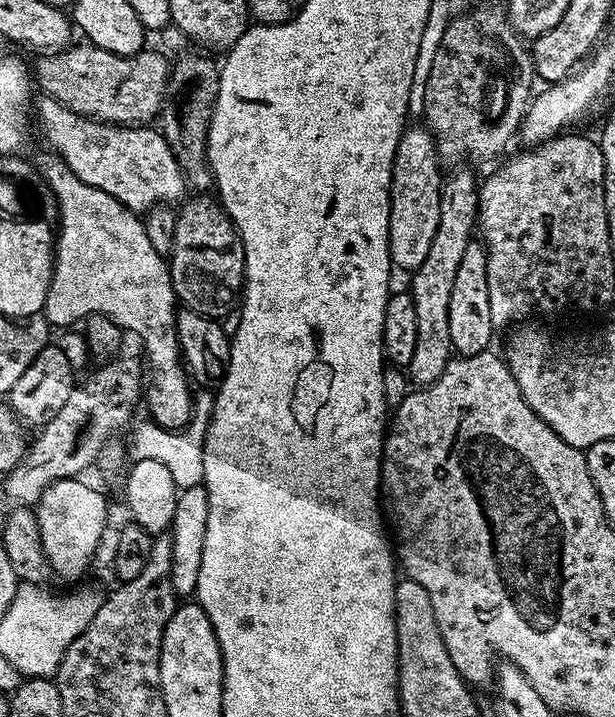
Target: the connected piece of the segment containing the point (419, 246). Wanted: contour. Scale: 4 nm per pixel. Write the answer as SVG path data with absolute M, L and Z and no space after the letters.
M405 127L402 138L398 142L392 167L392 205L388 245L393 265L399 271L401 268L405 274L411 274L418 266L422 266L426 254L430 254L434 234L438 234L438 210L442 187L441 161L436 151L436 137L428 131L427 127L419 127Z

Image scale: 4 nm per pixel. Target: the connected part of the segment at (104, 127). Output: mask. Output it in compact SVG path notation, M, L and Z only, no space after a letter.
M49 96L35 101L34 124L35 127L36 124L40 127L45 142L56 151L53 153L64 161L64 164L74 172L79 180L86 182L86 186L94 186L106 194L116 196L118 202L122 202L122 206L126 206L132 212L144 214L149 208L155 208L156 205L165 202L179 201L185 195L183 192L186 192L186 181L180 170L180 163L174 158L164 133L155 127L121 126L104 124L101 120L90 120L88 117L62 106Z

